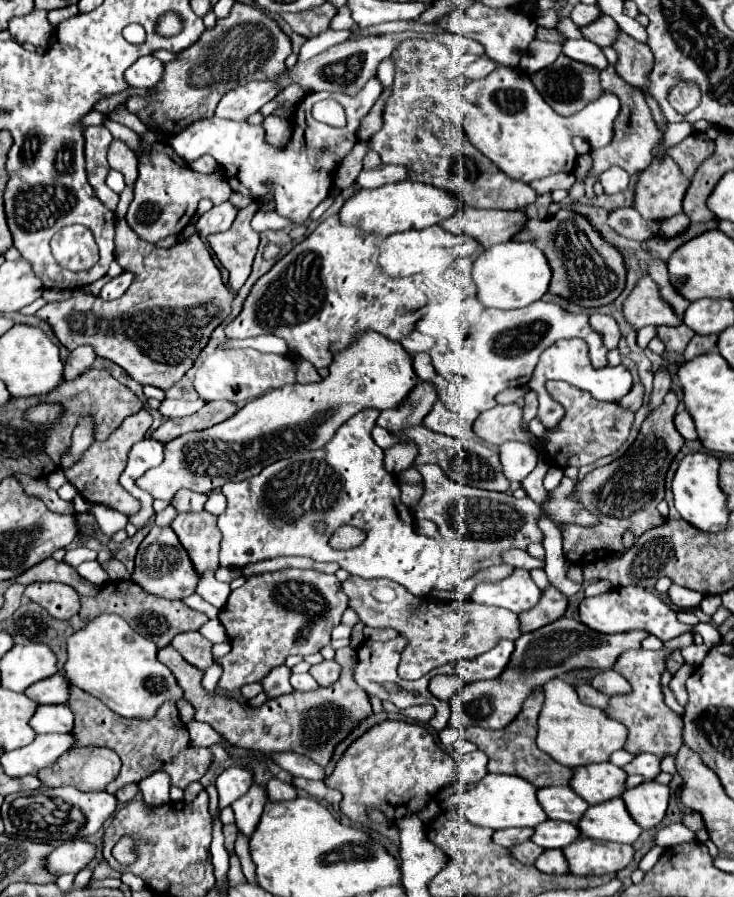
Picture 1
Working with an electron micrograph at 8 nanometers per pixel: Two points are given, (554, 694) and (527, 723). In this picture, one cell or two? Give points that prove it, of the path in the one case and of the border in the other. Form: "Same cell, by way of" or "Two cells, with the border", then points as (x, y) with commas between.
Two cells, with the border (542, 687), (544, 702), (538, 717), (537, 746), (539, 750), (553, 758), (555, 762), (559, 762), (559, 764), (572, 769)

